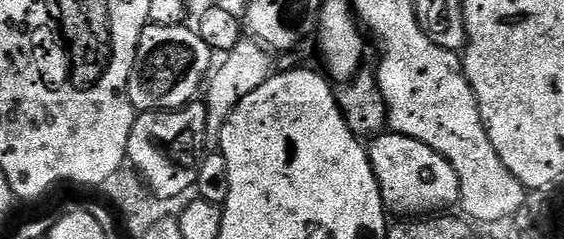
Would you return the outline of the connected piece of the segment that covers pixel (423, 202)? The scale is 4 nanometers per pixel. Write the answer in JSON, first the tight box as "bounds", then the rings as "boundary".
{"bounds":[367,132,461,218],"boundary":[[[384,132],[372,138],[367,154],[377,177],[382,202],[387,211],[404,218],[426,216],[459,203],[461,199],[459,177],[455,169],[434,149],[418,140],[397,134]]]}

